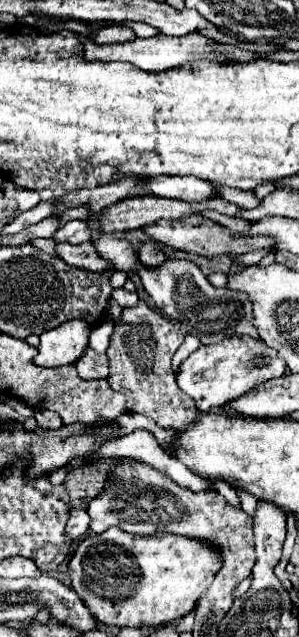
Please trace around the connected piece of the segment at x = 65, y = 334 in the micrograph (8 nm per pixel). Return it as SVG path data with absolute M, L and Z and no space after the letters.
M81 319L61 323L61 327L45 331L41 335L35 365L61 367L75 363L89 347L89 333L91 333L89 323L81 323Z

